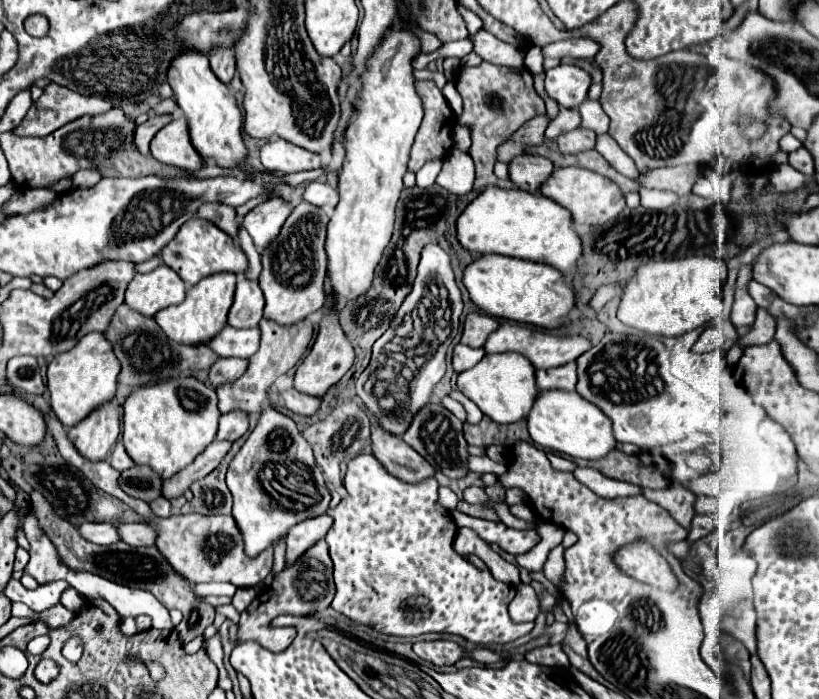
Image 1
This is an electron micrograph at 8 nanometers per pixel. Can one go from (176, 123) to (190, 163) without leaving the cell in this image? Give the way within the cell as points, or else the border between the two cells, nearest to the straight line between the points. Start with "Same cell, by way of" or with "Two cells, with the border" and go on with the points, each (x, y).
Same cell, by way of (185, 163)

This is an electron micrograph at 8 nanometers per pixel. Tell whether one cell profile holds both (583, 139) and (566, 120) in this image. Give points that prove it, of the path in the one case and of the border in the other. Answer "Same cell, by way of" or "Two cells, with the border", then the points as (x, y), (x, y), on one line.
Two cells, with the border (554, 143), (555, 139), (560, 134), (569, 132), (570, 130), (579, 127)

